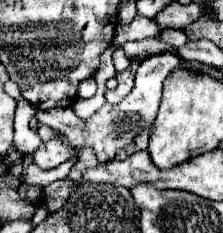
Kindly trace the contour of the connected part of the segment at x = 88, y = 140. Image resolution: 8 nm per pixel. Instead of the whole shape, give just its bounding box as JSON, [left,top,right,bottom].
[32,52,180,170]

